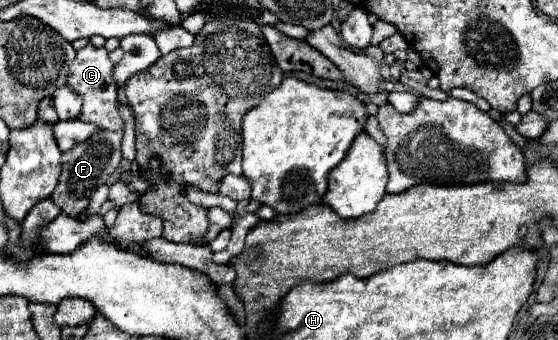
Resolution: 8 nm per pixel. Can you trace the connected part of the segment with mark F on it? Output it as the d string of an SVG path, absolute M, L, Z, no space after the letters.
M100 130L86 142L76 144L76 148L62 154L62 180L60 180L62 188L54 188L52 200L66 216L76 216L84 212L96 188L106 184L108 178L118 170L120 160L122 160L120 142L122 142L122 132Z

